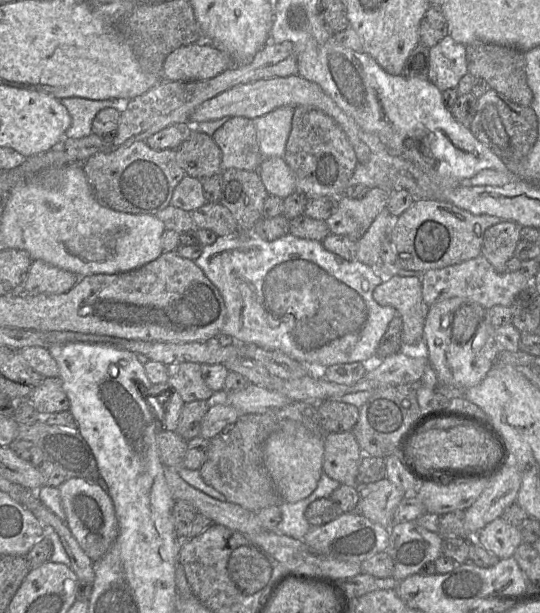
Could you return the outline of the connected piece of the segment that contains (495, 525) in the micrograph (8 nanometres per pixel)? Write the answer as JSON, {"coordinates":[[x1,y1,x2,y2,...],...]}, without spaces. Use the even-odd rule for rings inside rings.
{"coordinates":[[500,517,478,531,474,538,485,550,499,559,512,557,516,548,523,542,519,528]]}

